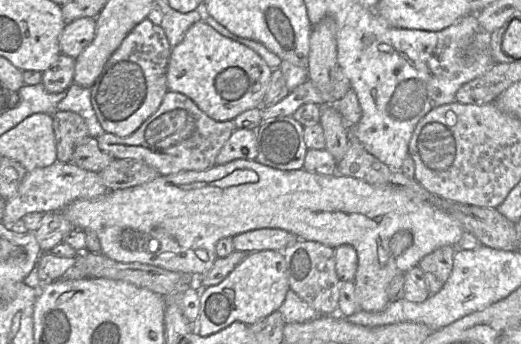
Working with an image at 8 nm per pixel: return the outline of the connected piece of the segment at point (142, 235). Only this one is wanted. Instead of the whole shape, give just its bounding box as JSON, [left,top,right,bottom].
[61,159,464,312]

